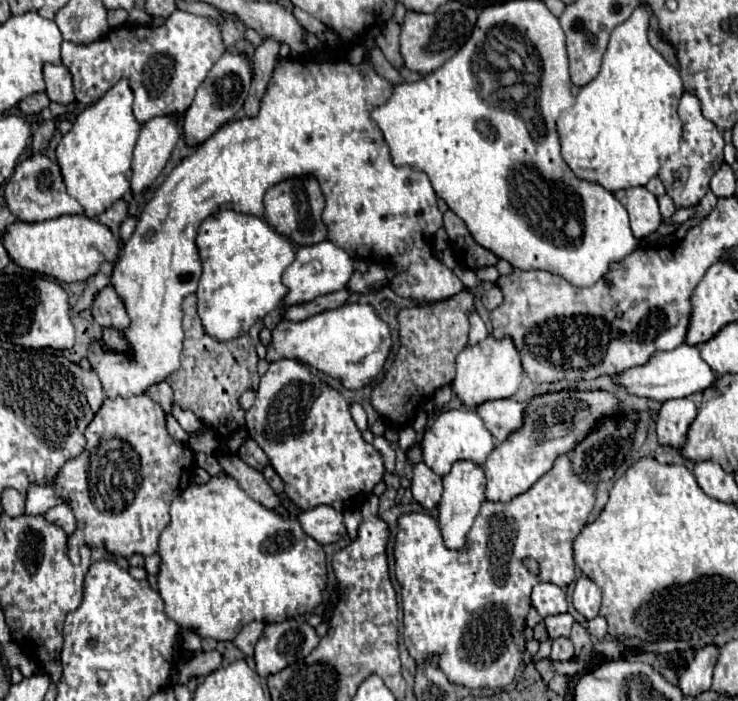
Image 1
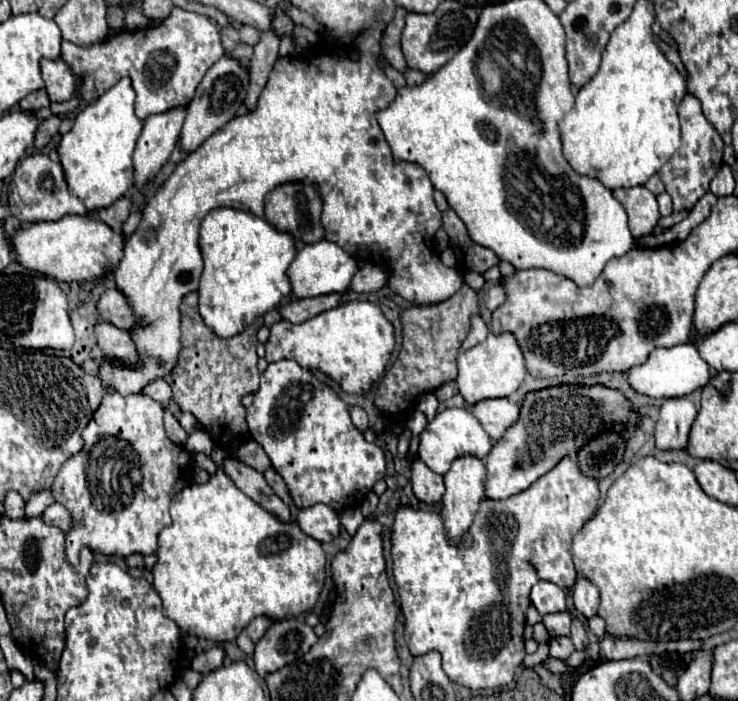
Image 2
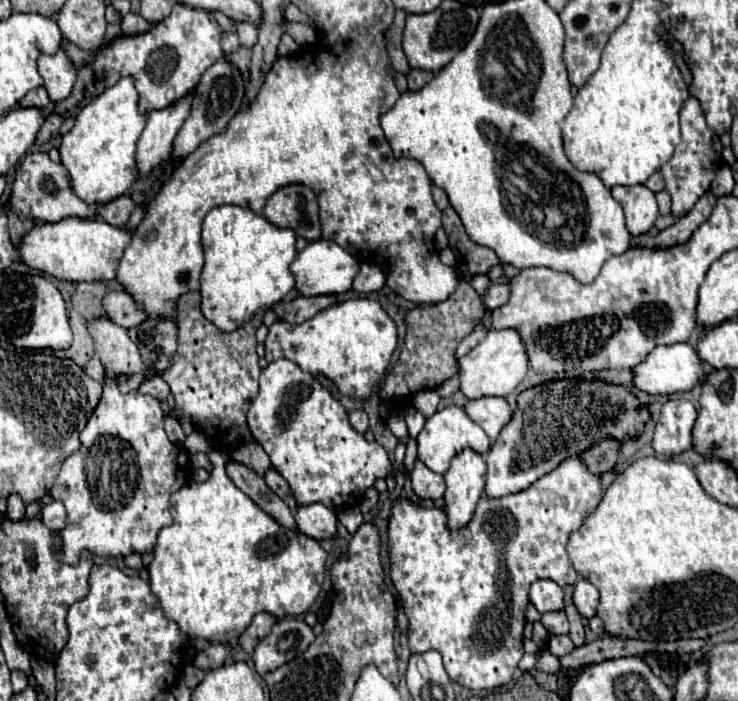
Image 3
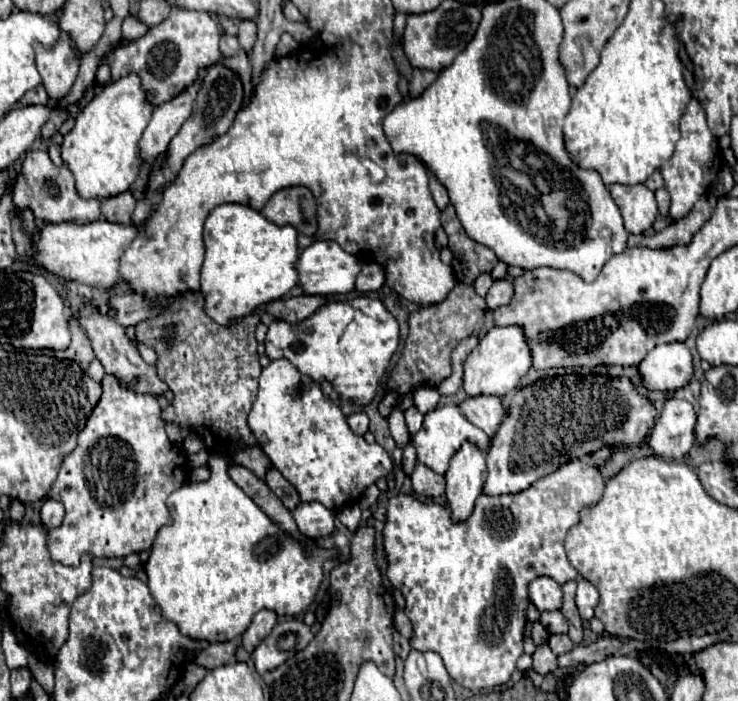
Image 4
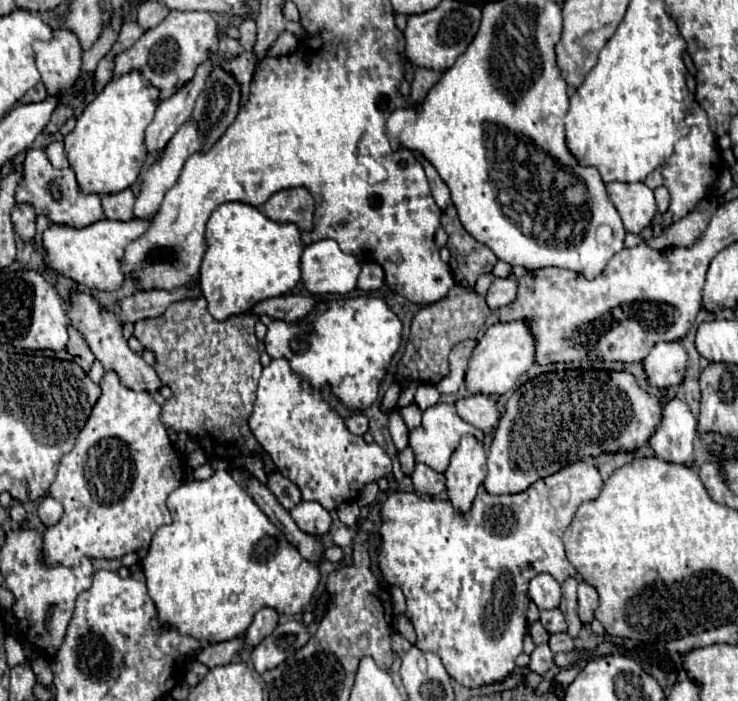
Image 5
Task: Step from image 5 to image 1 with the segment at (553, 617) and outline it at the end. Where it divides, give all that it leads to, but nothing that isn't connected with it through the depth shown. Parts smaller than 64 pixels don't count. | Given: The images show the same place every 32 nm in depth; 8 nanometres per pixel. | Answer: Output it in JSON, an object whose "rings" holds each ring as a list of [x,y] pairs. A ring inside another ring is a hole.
{"rings":[[[568,612],[554,614],[554,616],[546,616],[544,624],[546,624],[546,630],[548,630],[550,638],[556,640],[560,636],[570,636],[570,628],[574,624],[574,618]]]}

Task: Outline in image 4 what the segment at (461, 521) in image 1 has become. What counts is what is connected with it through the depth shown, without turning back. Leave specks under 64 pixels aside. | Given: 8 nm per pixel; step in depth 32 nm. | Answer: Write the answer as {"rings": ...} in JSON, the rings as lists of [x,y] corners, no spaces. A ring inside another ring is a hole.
{"rings":[[[464,442],[460,450],[452,456],[450,468],[446,470],[446,498],[448,506],[452,508],[452,516],[456,520],[466,520],[472,514],[476,496],[482,492],[482,484],[486,480],[486,454],[472,442]]]}

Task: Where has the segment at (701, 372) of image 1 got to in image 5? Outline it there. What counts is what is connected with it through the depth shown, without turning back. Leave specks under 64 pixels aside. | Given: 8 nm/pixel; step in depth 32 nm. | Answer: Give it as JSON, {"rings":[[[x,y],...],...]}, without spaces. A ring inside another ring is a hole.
{"rings":[[[658,342],[644,358],[644,370],[650,384],[656,388],[670,388],[684,380],[688,366],[686,350],[678,342]]]}

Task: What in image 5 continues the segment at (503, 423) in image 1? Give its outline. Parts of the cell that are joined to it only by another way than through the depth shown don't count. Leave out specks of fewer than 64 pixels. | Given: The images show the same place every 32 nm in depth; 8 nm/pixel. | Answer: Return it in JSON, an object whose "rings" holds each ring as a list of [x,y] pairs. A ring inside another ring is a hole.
{"rings":[[[472,394],[466,398],[458,398],[454,402],[456,412],[462,420],[466,420],[468,424],[480,428],[482,432],[492,434],[496,430],[496,424],[500,420],[500,412],[496,408],[494,398],[484,396],[484,394]]]}

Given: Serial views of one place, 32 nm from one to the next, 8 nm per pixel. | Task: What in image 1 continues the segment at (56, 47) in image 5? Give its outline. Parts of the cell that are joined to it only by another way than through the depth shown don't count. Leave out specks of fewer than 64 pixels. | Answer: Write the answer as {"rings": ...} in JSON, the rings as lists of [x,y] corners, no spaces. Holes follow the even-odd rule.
{"rings":[[[44,64],[42,72],[46,82],[46,94],[52,102],[58,102],[58,104],[74,102],[72,74],[64,64]]]}

